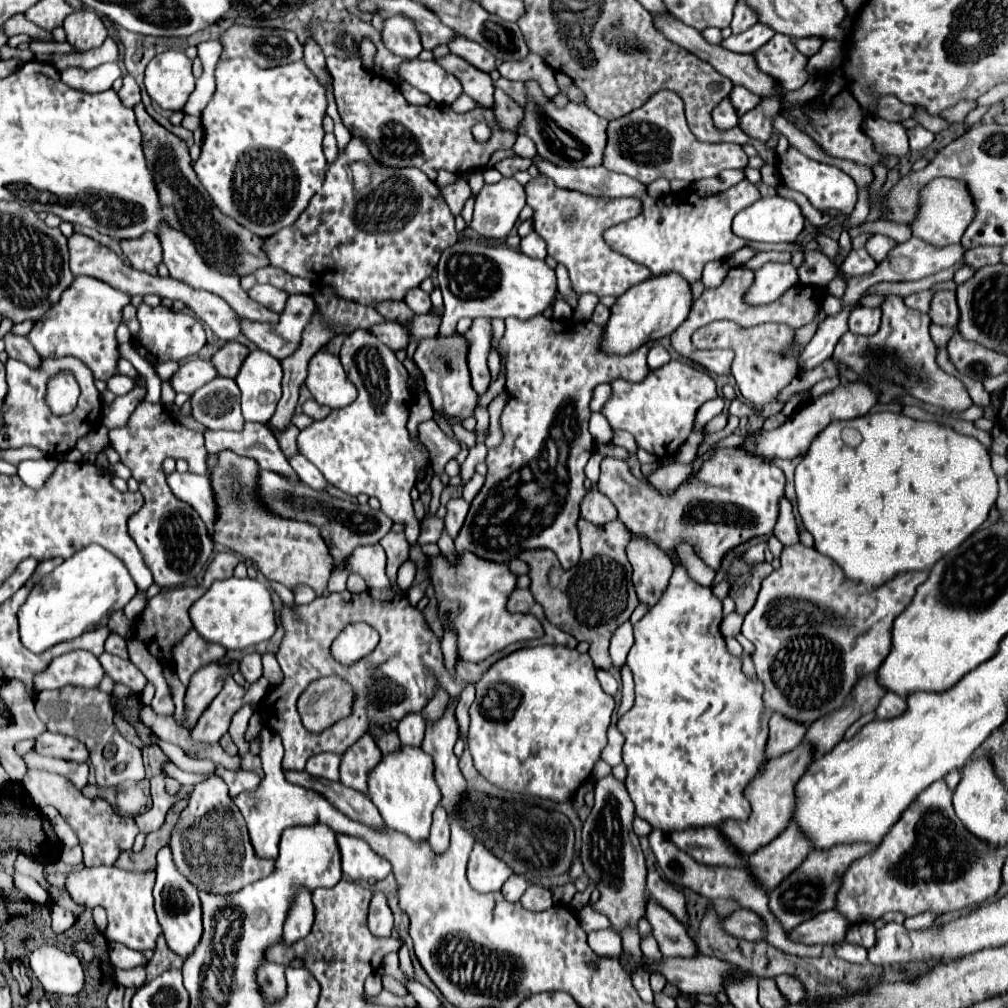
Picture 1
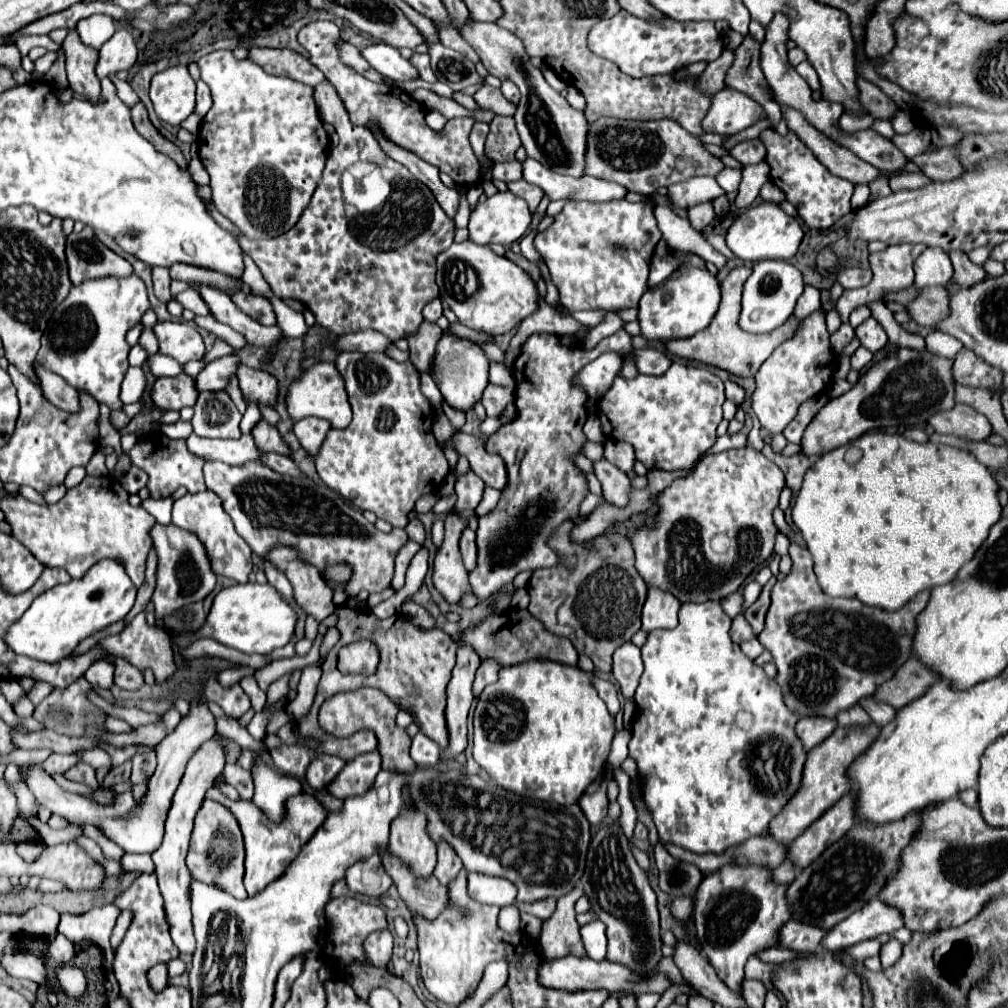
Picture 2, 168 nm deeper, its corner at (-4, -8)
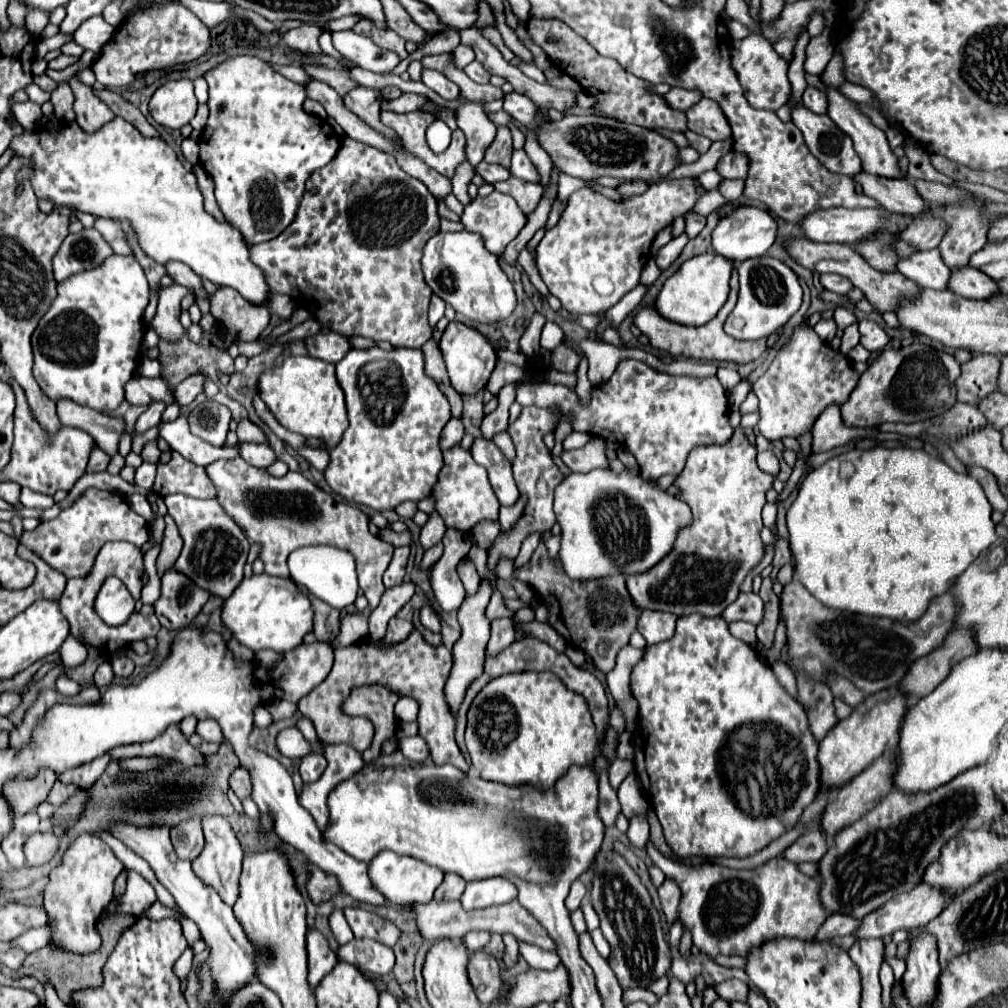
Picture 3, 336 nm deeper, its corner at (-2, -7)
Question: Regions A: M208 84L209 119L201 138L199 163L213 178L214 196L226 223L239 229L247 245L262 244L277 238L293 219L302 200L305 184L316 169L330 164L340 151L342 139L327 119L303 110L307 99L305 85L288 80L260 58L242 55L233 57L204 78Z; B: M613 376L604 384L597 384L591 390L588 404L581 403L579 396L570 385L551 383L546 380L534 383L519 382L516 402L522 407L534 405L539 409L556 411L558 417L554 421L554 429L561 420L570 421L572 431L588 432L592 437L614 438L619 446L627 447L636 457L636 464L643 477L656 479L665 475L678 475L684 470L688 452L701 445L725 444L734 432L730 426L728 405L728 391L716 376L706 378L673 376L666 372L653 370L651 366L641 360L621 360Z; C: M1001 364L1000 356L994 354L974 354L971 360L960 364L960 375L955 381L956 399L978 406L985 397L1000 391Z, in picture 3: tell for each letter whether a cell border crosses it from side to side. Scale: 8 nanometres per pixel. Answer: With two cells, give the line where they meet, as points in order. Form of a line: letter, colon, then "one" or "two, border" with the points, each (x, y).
A: one
B: one
C: one

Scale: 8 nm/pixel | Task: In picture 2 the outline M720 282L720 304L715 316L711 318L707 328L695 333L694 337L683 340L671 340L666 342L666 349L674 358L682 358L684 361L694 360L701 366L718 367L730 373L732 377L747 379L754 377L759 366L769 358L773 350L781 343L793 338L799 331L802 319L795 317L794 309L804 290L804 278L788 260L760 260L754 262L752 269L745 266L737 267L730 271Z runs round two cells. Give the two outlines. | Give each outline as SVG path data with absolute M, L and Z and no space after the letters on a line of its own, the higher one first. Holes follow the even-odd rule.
M760 260L754 262L752 274L742 292L742 309L739 327L748 333L768 333L783 325L791 314L804 290L804 278L788 260Z
M745 266L737 267L730 271L720 282L720 304L715 316L711 318L707 328L695 333L694 337L683 340L671 340L666 342L666 349L674 358L682 358L684 361L694 360L701 366L718 367L730 373L732 377L747 379L754 377L759 366L765 359L769 358L773 350L777 349L781 343L793 338L799 331L802 319L791 314L787 321L780 327L768 333L748 333L739 327L740 311L742 309L743 286L752 274L752 269Z

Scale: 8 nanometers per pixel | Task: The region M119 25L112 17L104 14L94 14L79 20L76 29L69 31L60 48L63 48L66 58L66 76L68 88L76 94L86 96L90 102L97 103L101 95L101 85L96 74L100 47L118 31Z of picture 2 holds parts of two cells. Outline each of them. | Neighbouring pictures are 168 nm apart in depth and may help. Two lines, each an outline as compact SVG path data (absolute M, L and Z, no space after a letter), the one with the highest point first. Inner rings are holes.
M94 14L79 20L76 28L81 41L98 50L118 31L119 25L112 17L104 14Z
M77 28L69 31L60 48L65 53L68 88L97 103L102 90L96 74L99 51L81 41Z

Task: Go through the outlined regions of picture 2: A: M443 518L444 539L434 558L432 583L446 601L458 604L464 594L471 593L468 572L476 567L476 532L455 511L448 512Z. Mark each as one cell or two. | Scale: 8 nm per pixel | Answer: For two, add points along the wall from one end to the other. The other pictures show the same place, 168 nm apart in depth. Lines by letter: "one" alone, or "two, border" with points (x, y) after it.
A: two, border (466, 525), (459, 533), (458, 548), (462, 565), (467, 572)

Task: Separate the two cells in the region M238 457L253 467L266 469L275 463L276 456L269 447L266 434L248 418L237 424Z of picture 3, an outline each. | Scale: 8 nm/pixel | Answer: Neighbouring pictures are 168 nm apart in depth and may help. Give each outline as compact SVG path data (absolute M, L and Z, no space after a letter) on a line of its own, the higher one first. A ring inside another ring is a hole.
M248 418L240 420L237 424L237 439L238 442L249 443L266 443L266 434Z
M238 442L238 457L253 467L266 469L275 463L276 456L268 443Z

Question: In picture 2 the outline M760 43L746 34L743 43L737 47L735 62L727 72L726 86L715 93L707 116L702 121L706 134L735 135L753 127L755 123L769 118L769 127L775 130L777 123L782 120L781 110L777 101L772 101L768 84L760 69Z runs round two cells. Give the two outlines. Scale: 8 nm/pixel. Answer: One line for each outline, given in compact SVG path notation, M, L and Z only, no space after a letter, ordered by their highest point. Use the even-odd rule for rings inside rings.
M746 34L743 43L737 47L735 62L727 72L726 87L738 89L739 92L747 94L748 97L760 103L763 110L767 112L769 127L775 130L777 123L782 120L781 110L777 101L772 101L768 84L760 69L760 43Z
M726 87L715 93L702 121L706 134L735 135L767 118L763 106L738 89Z

